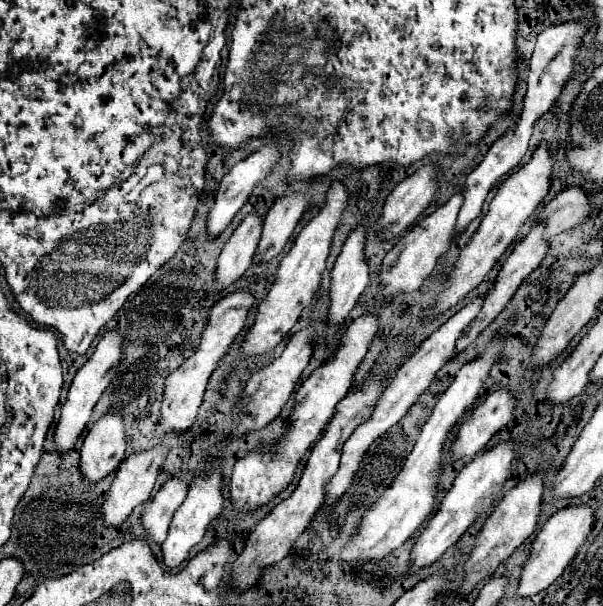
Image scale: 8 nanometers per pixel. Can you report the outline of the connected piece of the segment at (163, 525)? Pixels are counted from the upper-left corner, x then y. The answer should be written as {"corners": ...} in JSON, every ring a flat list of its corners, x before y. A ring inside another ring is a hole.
{"corners":[[173,477,165,485,161,485,157,495,151,499,149,507,143,513,143,527,147,529,153,541,163,543,163,539,167,537,173,513,185,501,185,495,187,495,187,485,183,485,181,479]]}

